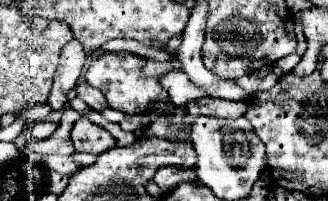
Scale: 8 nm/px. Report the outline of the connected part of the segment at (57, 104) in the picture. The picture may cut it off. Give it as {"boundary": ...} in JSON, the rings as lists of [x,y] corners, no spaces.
{"boundary":[[[71,40],[61,54],[55,80],[53,80],[53,90],[49,96],[49,104],[53,110],[63,110],[67,106],[67,92],[75,88],[79,74],[85,66],[85,52],[83,46],[77,40]]]}

